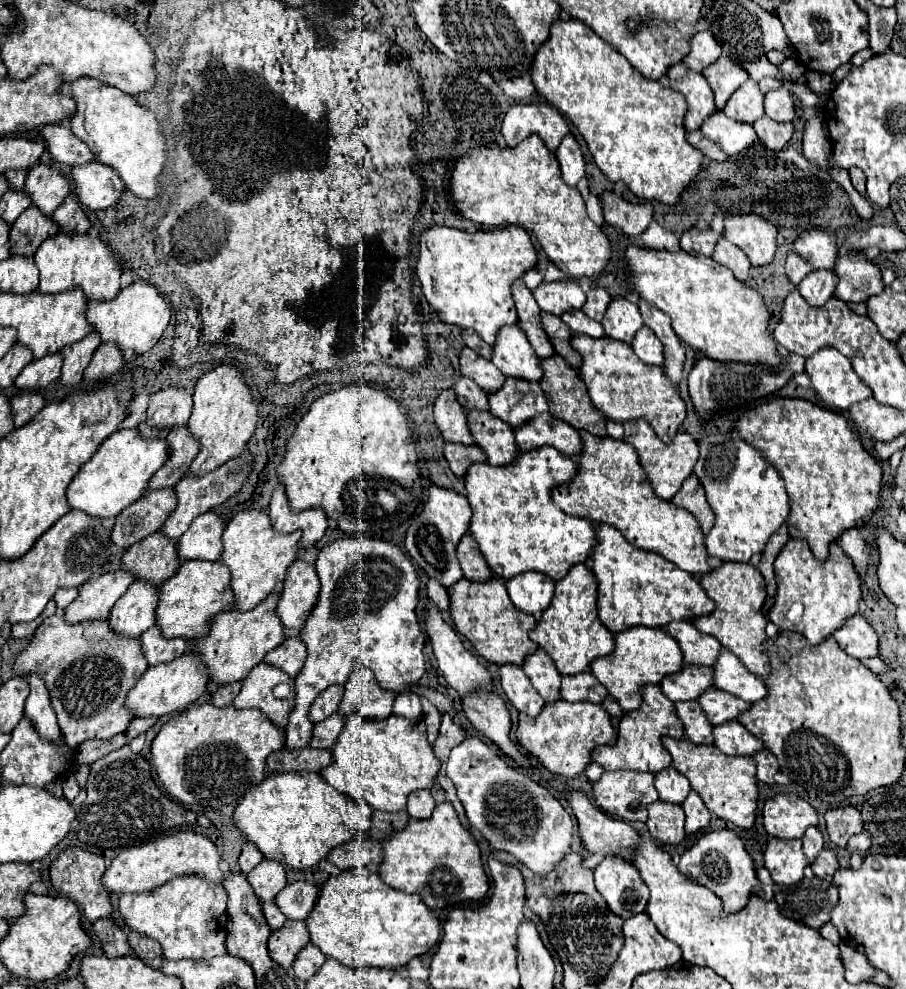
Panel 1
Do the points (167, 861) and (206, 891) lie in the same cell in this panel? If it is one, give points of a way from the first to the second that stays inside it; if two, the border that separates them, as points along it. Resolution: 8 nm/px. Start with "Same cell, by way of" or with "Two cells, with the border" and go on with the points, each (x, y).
Two cells, with the border (120, 897), (128, 893), (144, 894), (152, 892), (177, 876), (199, 875), (214, 883), (224, 879)

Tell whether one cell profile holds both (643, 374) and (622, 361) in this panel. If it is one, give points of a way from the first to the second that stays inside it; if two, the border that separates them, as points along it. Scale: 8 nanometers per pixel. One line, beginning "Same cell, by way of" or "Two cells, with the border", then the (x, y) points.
Same cell, by way of (633, 369)

